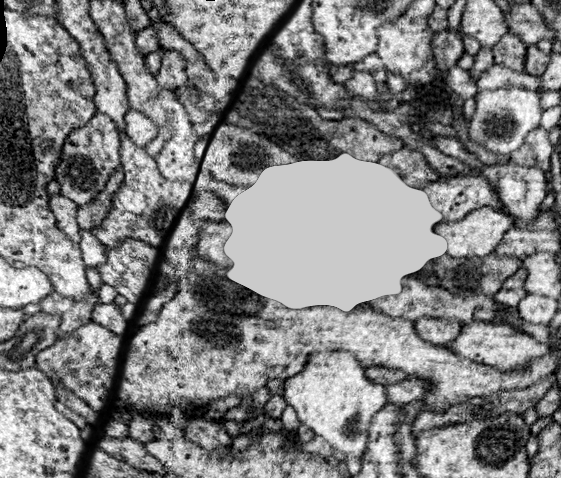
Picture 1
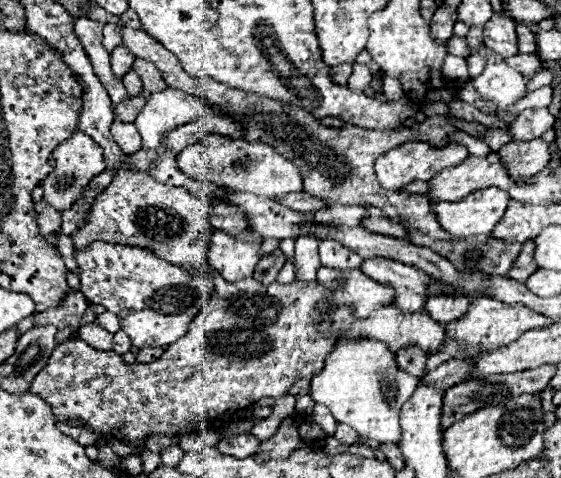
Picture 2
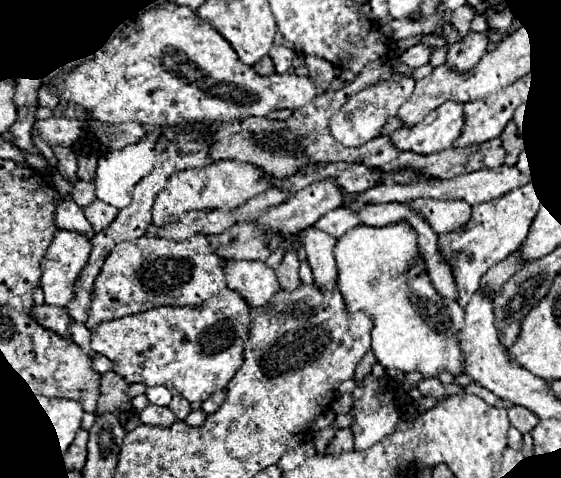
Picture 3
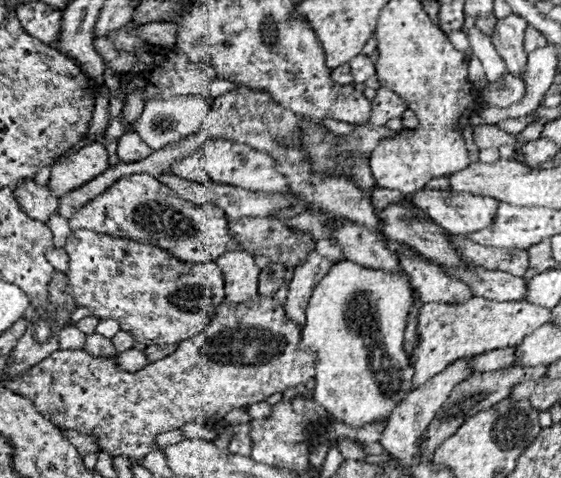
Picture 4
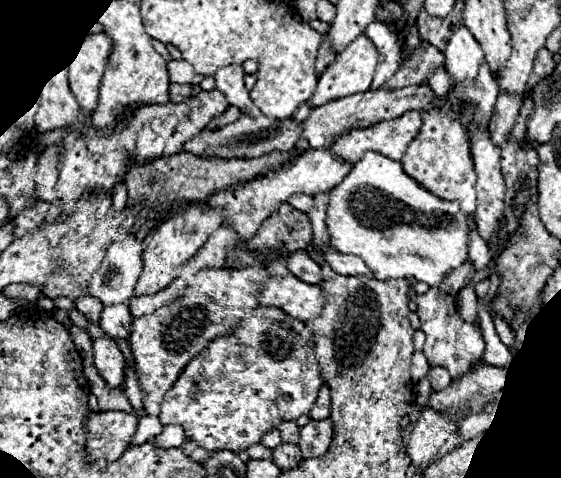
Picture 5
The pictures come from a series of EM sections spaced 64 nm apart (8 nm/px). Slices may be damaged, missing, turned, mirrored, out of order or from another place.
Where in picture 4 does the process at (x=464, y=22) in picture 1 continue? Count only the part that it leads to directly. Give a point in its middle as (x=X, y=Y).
(x=480, y=5)

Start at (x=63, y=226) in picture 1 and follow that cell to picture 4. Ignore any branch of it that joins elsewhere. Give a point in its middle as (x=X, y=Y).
(x=36, y=199)

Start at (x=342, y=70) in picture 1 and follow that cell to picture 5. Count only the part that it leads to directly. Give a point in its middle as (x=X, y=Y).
(x=179, y=93)

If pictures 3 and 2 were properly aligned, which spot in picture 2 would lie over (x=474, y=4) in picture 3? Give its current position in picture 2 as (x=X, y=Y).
(x=558, y=113)

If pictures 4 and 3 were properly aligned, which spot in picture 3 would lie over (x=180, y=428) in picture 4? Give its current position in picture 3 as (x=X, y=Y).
(x=278, y=459)

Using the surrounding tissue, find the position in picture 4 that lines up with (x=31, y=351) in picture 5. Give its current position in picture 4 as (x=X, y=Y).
(x=57, y=97)

